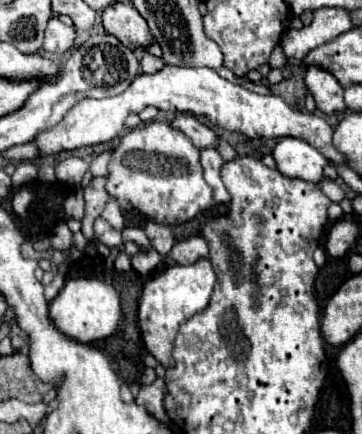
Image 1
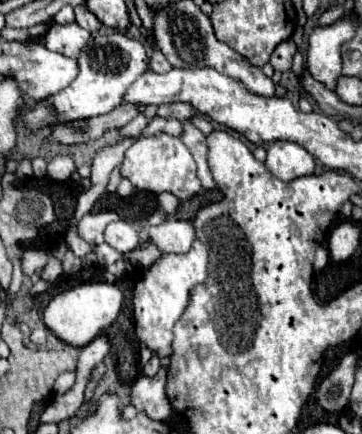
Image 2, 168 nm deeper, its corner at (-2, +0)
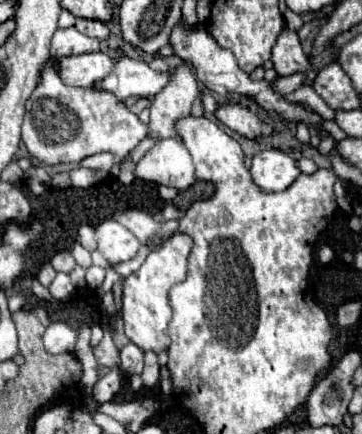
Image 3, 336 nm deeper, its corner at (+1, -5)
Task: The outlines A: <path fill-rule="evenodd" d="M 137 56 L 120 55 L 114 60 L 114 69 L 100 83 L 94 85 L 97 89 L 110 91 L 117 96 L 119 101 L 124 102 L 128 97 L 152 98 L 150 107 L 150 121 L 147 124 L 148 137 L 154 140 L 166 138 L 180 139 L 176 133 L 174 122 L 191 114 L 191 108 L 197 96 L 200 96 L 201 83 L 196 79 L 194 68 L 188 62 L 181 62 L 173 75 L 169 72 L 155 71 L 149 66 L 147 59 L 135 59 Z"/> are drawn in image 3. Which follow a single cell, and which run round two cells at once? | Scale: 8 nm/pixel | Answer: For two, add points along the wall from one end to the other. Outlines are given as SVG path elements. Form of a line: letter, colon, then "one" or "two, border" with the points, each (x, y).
A: two, border (171, 74), (164, 86), (151, 97)

